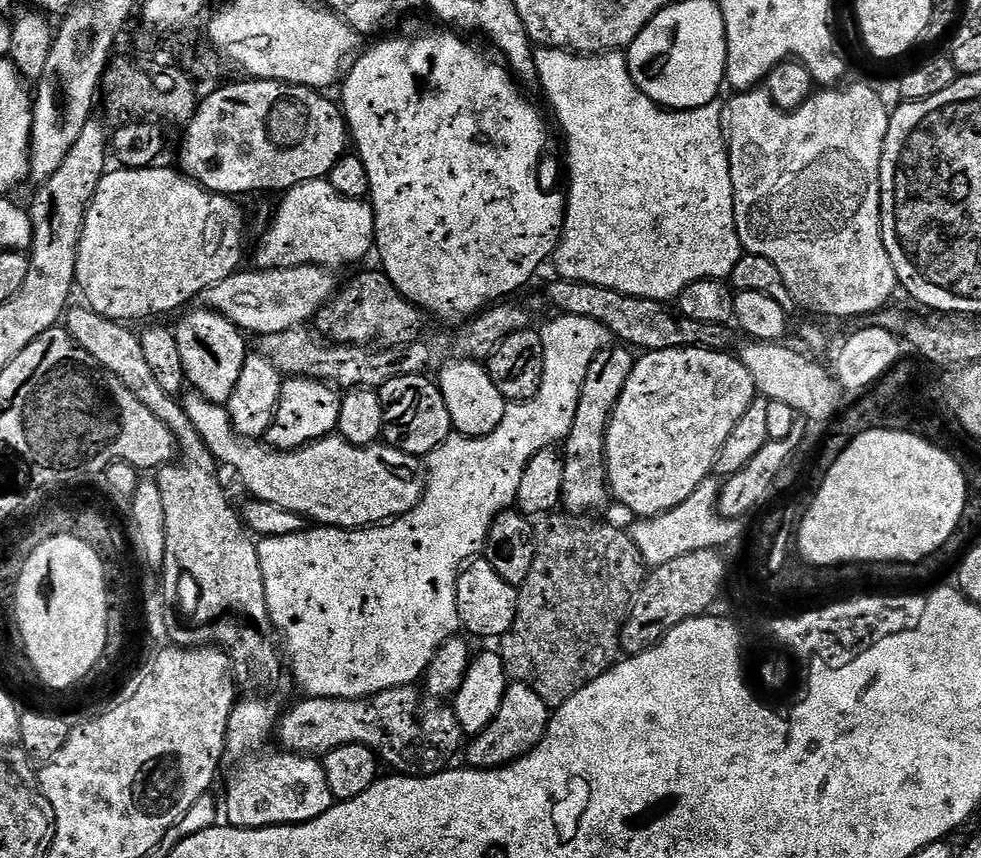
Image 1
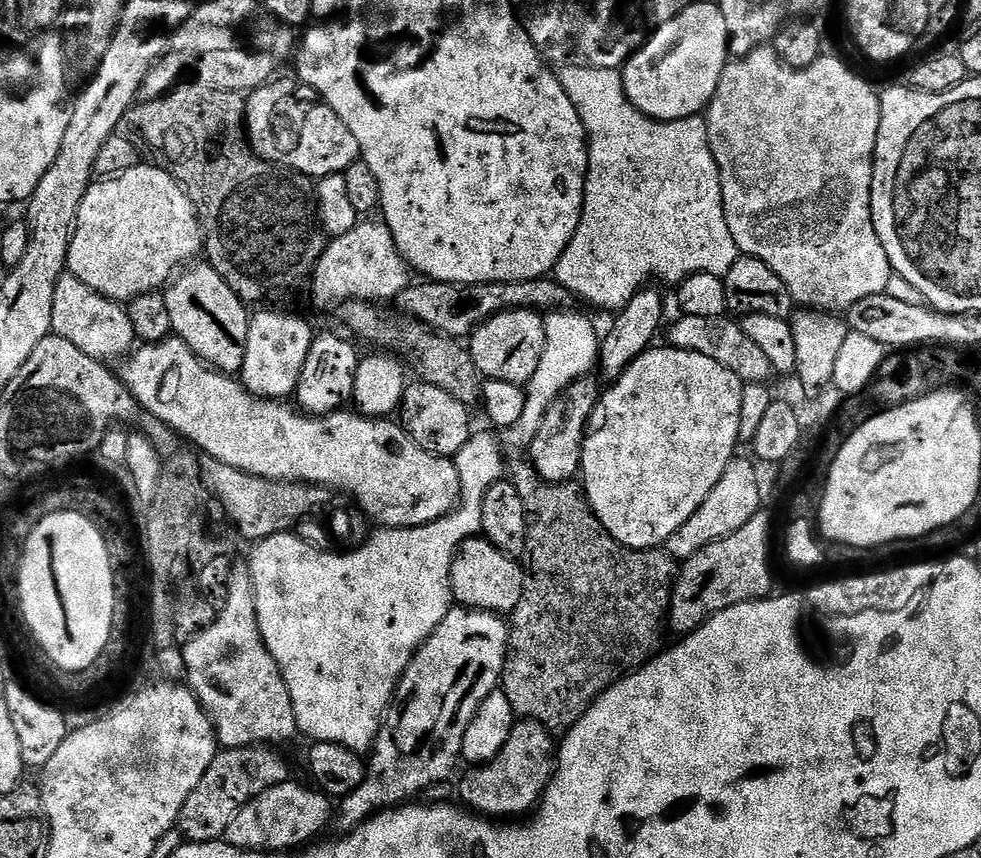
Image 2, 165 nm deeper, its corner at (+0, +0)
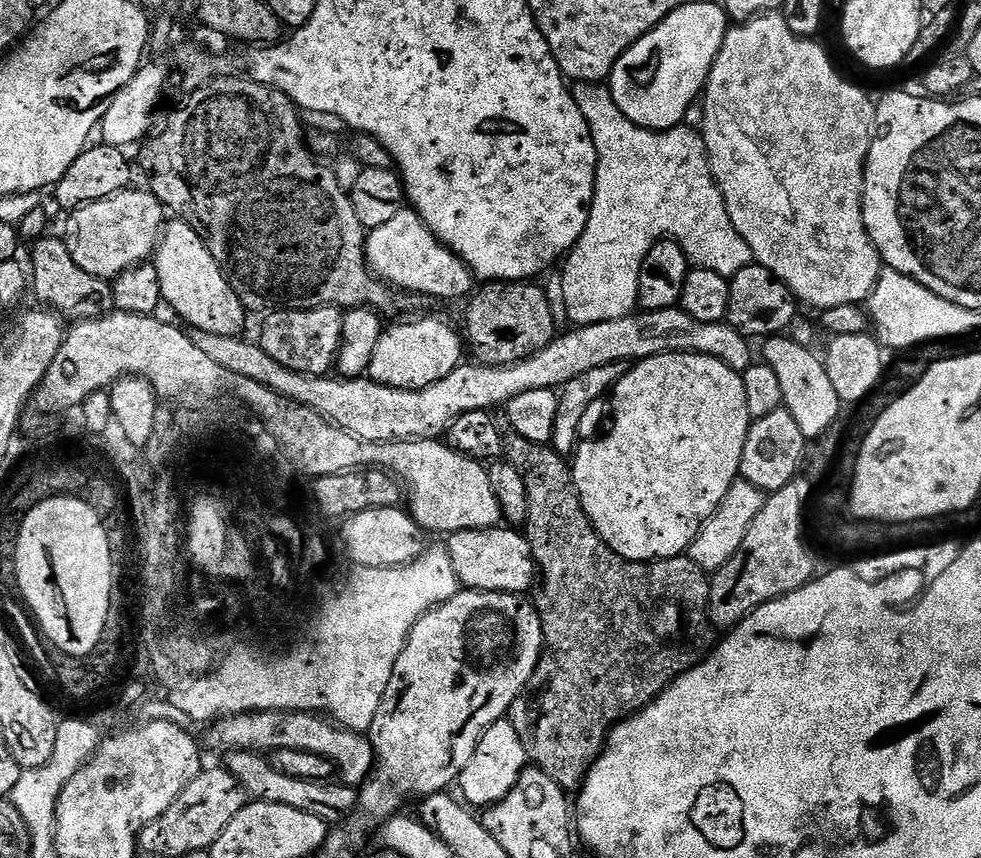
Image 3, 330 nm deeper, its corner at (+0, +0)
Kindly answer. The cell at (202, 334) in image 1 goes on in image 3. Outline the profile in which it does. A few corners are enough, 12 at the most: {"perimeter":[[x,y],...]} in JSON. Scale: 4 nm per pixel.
{"perimeter":[[179,218],[154,263],[189,329],[240,336],[244,303]]}

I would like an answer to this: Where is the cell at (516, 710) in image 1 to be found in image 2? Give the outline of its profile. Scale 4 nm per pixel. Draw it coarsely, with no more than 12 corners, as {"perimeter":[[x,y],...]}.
{"perimeter":[[517,719],[459,803],[500,822],[527,817],[556,772],[553,733]]}

